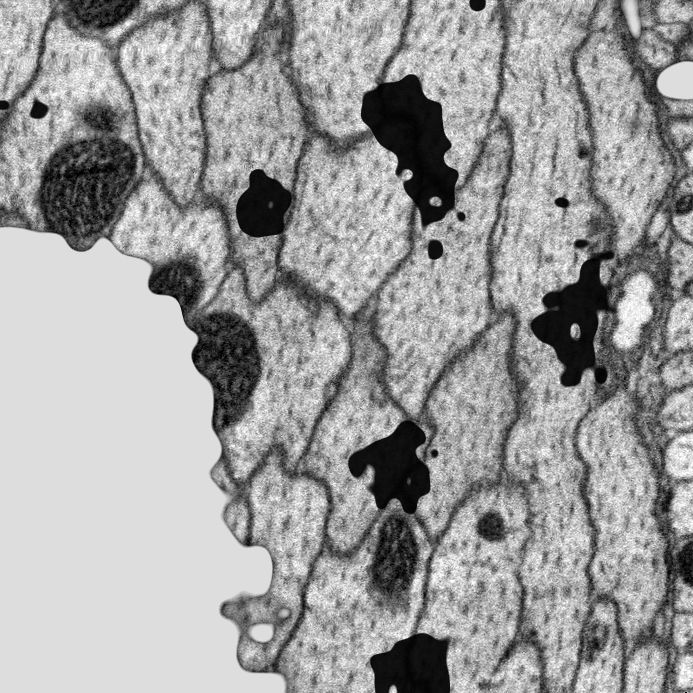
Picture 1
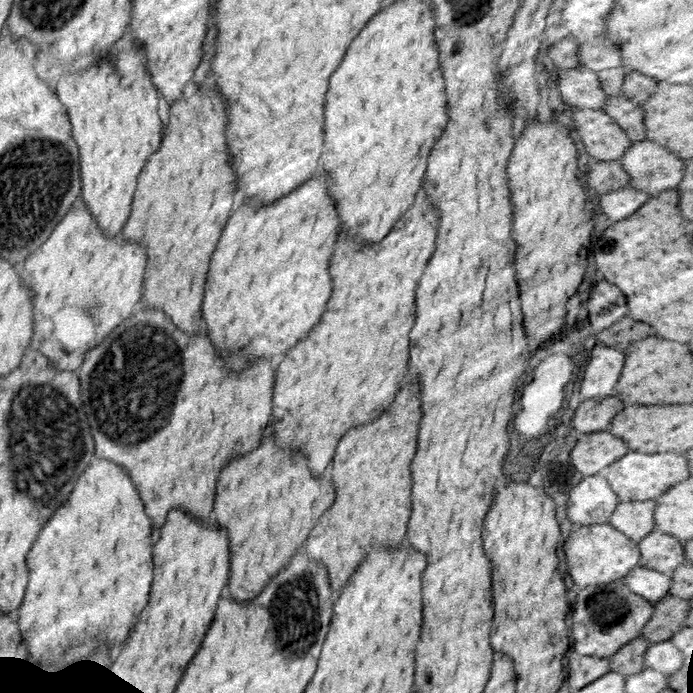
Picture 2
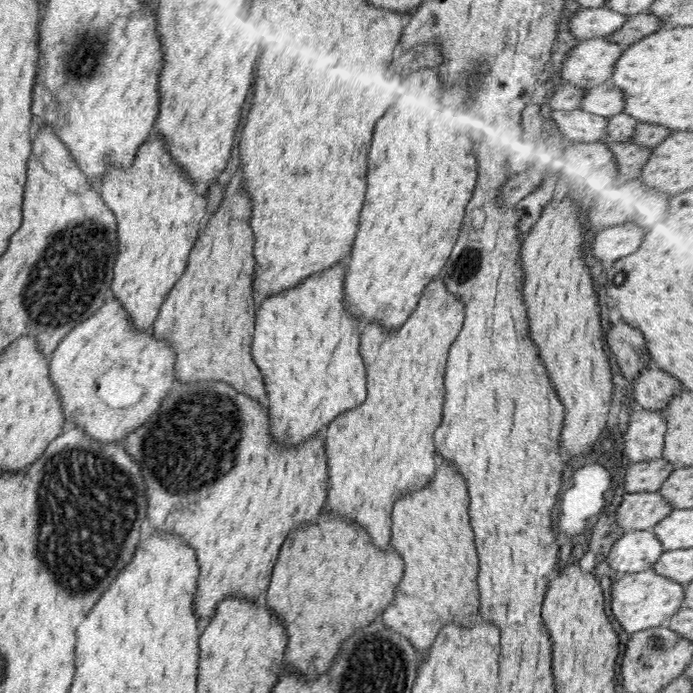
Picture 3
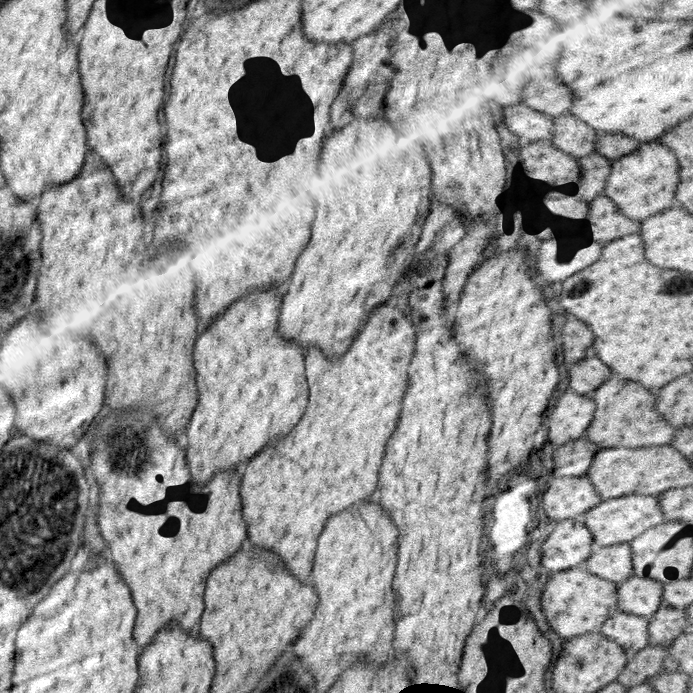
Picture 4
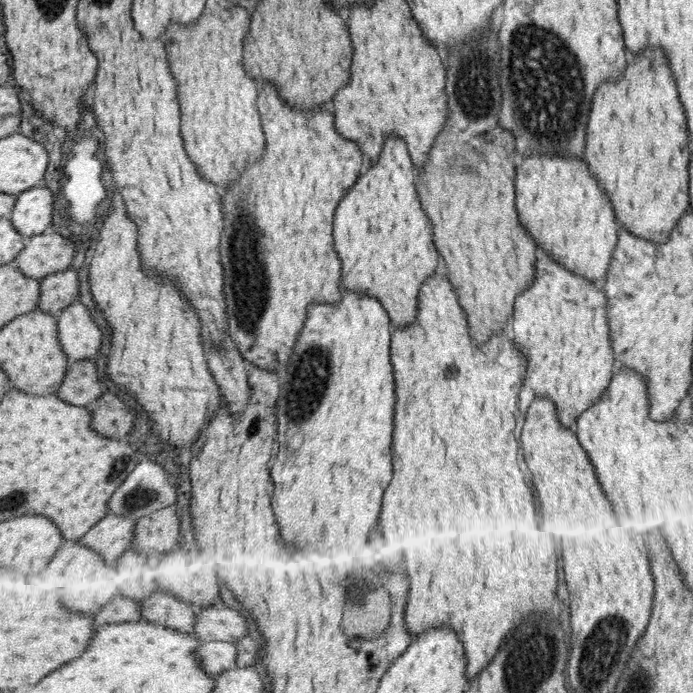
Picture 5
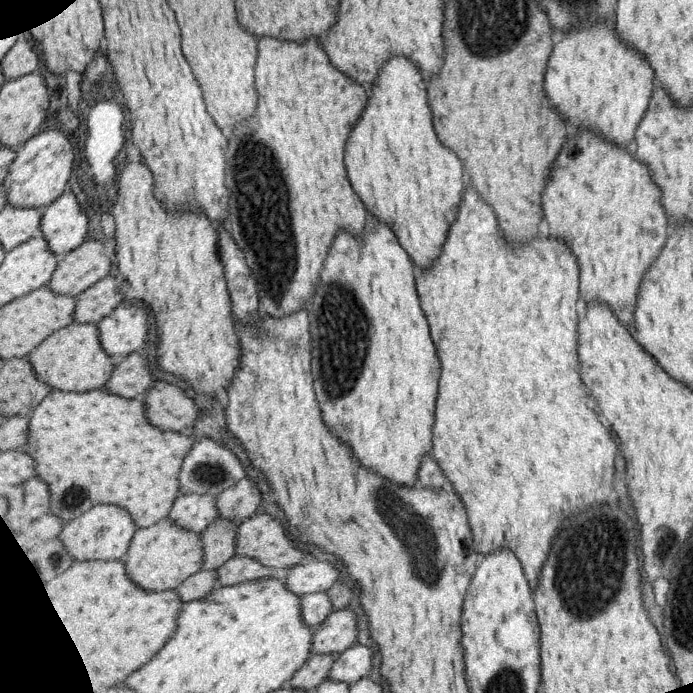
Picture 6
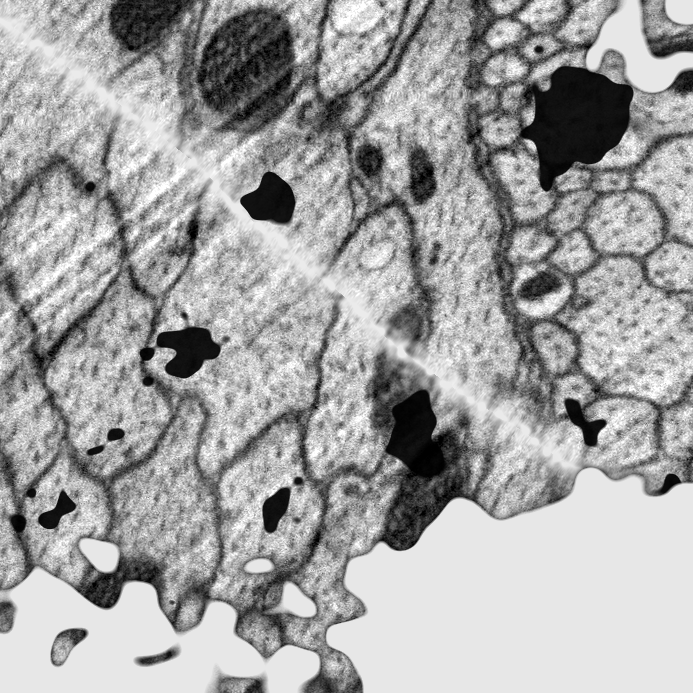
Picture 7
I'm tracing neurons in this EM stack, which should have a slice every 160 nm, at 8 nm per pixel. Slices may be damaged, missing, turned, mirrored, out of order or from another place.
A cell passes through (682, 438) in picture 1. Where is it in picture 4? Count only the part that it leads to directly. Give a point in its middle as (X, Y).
(570, 543)

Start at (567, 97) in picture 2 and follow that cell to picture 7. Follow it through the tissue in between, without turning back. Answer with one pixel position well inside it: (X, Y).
(499, 130)

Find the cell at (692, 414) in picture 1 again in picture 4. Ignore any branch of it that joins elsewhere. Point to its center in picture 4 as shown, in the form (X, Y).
(567, 498)

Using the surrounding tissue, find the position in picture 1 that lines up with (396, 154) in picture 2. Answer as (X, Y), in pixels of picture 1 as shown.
(453, 129)

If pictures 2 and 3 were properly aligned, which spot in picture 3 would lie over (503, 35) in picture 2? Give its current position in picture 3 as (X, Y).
(526, 76)

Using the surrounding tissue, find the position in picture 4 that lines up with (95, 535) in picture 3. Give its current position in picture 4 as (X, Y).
(47, 517)

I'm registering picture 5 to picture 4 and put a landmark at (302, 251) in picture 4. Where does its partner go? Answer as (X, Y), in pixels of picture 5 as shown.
(382, 409)

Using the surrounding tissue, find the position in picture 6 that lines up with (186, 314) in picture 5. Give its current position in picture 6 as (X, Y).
(213, 292)

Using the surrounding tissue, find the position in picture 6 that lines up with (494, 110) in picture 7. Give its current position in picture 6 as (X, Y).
(350, 582)

